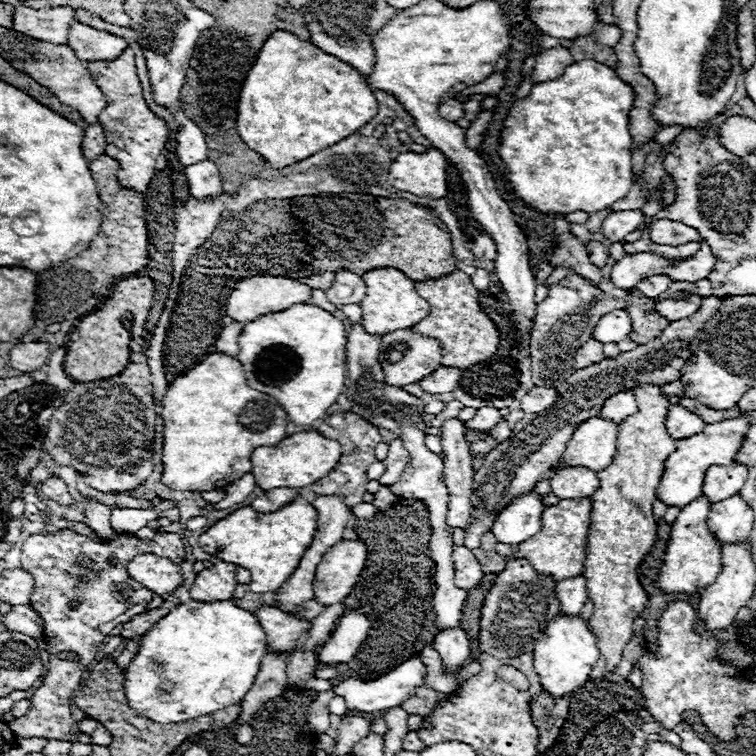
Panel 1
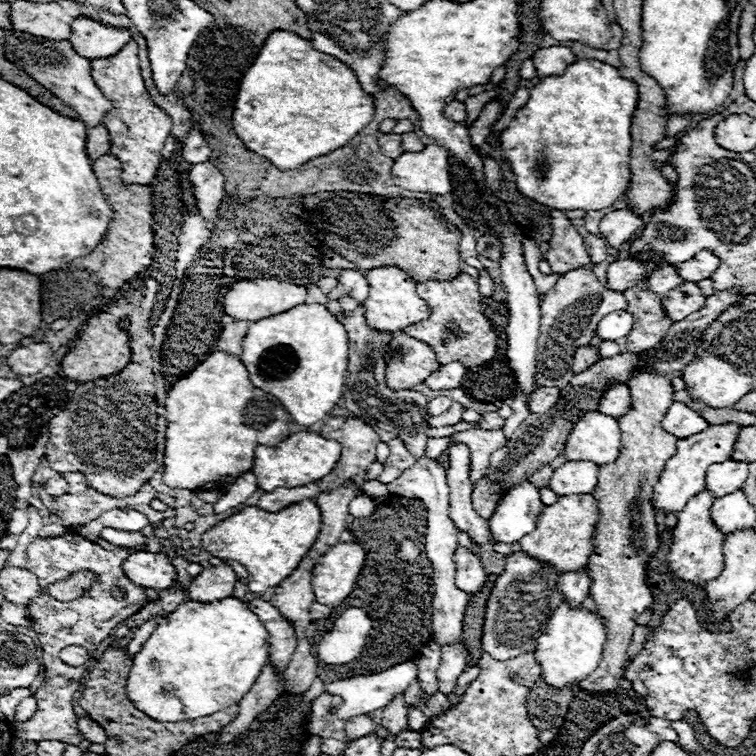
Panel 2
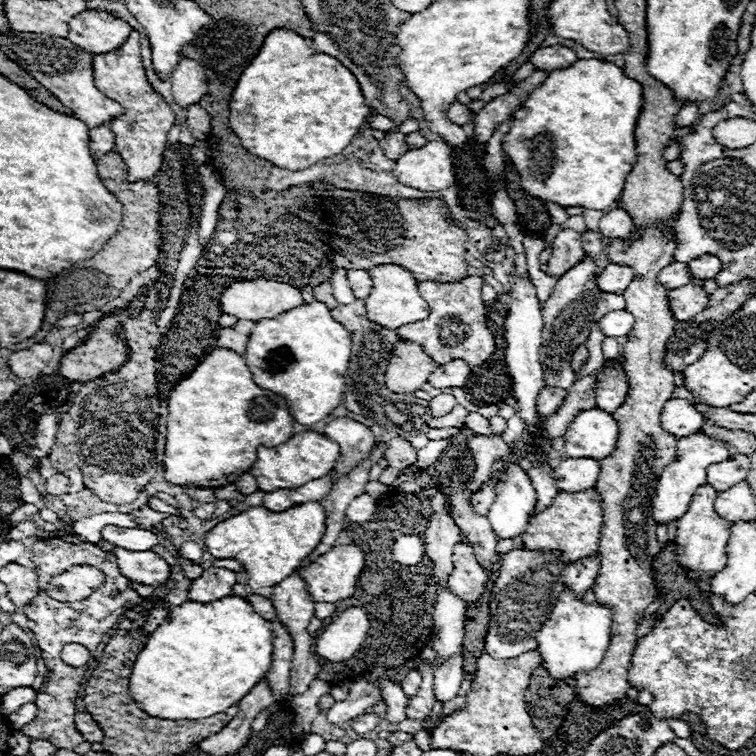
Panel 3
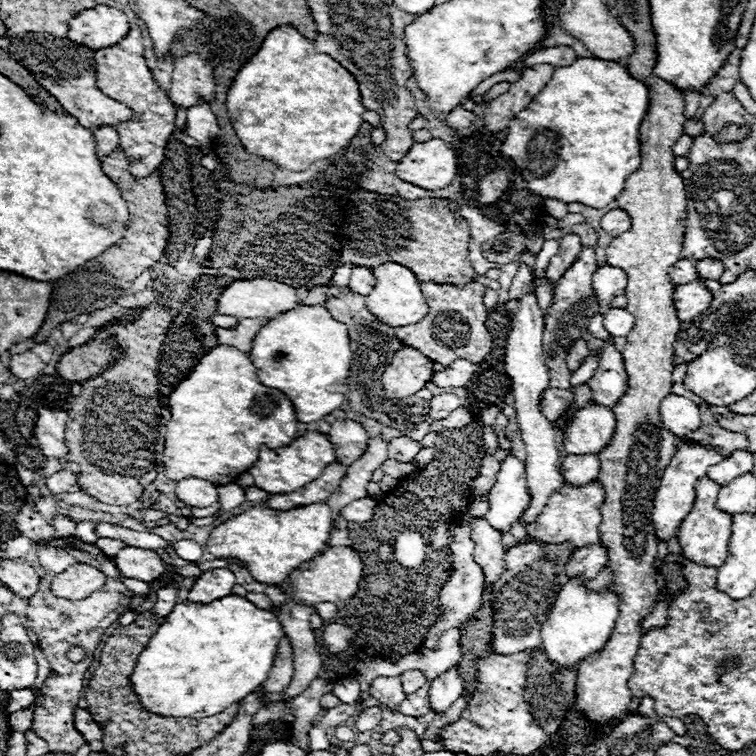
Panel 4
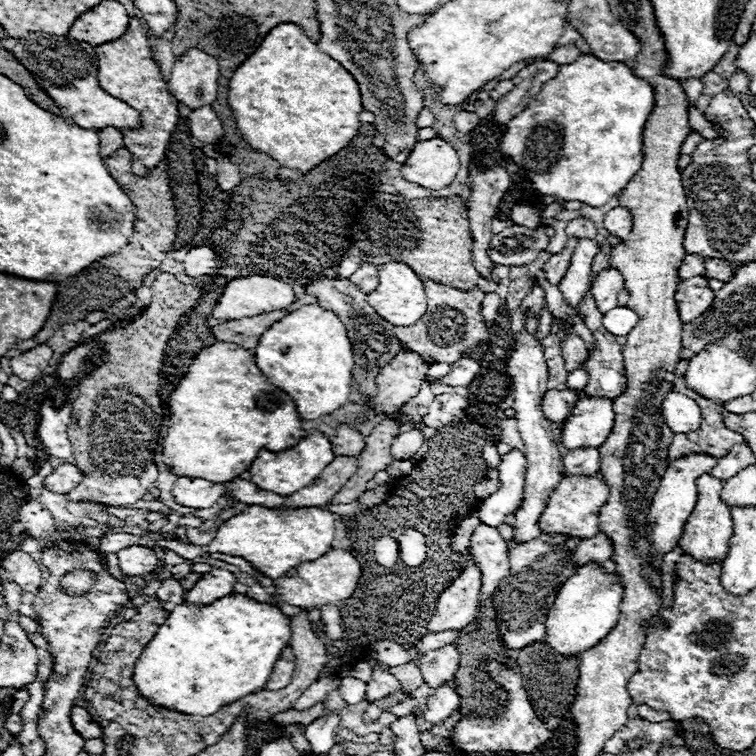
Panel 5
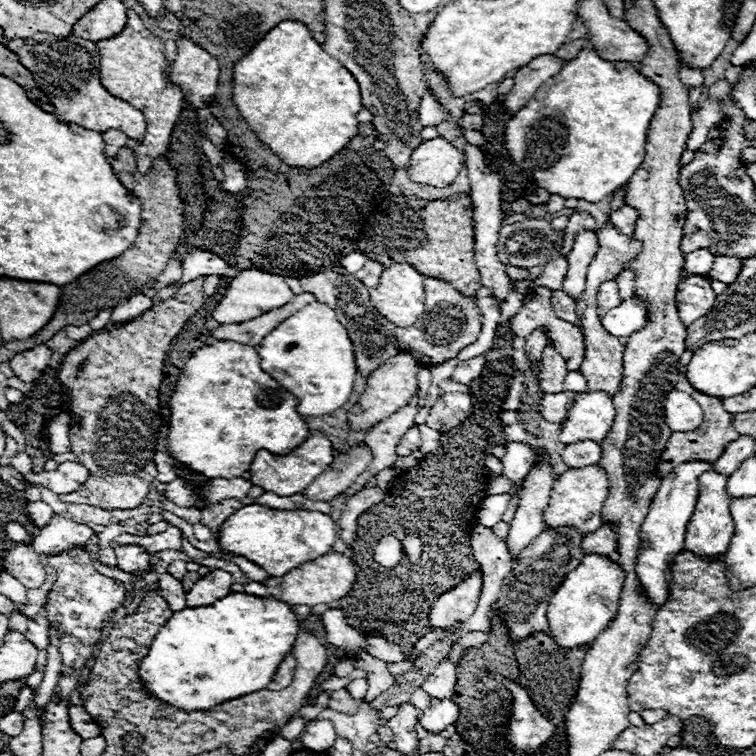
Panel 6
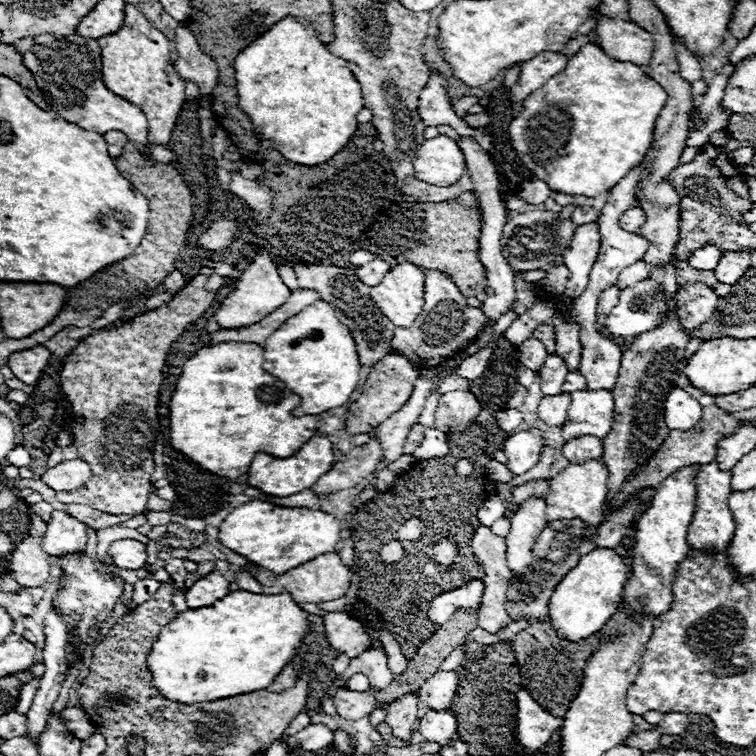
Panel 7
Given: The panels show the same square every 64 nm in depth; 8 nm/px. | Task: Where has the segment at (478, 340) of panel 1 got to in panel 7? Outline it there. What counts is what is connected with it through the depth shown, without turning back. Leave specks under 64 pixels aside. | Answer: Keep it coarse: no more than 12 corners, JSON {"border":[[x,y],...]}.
{"border":[[426,272],[426,304],[392,350],[418,368],[462,352],[484,326],[454,282]]}

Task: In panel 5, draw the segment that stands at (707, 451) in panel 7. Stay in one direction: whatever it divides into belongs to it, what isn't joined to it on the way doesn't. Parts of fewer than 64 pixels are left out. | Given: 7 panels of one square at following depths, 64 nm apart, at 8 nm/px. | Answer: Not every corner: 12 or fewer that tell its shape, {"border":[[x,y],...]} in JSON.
{"border":[[694,396],[702,426],[676,434],[668,464],[686,454],[726,456],[744,436],[724,426],[720,404]]}

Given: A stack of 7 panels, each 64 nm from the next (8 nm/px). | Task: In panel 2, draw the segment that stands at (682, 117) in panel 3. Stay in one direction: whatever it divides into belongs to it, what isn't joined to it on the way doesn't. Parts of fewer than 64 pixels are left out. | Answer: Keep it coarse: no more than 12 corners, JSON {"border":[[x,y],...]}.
{"border":[[672,116],[666,124],[666,138],[682,134],[692,120]]}

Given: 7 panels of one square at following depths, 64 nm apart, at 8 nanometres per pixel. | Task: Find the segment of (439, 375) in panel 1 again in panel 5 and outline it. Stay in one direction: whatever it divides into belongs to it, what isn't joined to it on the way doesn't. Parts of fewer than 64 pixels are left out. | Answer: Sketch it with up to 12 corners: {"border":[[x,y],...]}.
{"border":[[460,358],[440,378],[446,386],[468,386],[480,362]]}

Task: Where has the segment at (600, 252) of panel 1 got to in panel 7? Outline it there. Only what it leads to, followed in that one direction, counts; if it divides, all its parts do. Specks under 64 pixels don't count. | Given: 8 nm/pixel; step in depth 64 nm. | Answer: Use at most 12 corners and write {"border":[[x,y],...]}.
{"border":[[578,206],[572,212],[572,224],[592,224],[598,214],[588,206]]}

